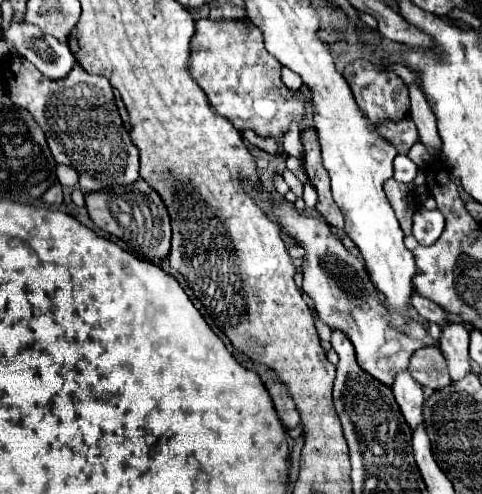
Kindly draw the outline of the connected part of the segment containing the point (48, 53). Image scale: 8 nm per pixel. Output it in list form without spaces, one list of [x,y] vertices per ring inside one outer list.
[[[14,22],[6,30],[2,28],[2,38],[6,40],[10,54],[22,54],[44,76],[54,80],[64,78],[76,62],[66,44],[40,32],[38,26],[26,22]]]

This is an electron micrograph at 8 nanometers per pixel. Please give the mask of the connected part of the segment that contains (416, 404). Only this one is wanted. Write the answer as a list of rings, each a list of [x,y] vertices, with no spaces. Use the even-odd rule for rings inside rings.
[[[404,370],[396,376],[392,392],[396,396],[400,410],[402,410],[404,420],[408,422],[408,426],[412,430],[416,430],[416,426],[422,424],[422,402],[424,402],[422,386],[410,376],[408,370]]]

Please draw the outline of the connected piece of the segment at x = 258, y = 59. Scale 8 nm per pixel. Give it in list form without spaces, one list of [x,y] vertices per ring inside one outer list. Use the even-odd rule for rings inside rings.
[[[198,20],[190,42],[188,72],[210,98],[210,104],[232,122],[238,132],[254,130],[260,136],[284,138],[290,122],[302,124],[304,98],[292,92],[280,80],[282,64],[266,52],[262,34],[252,22],[214,22]]]

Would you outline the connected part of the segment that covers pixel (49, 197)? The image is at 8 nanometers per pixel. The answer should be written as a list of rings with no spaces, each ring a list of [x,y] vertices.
[[[60,182],[52,184],[50,190],[42,196],[42,200],[44,200],[48,206],[60,206],[60,204],[62,204],[62,186],[60,186]]]

